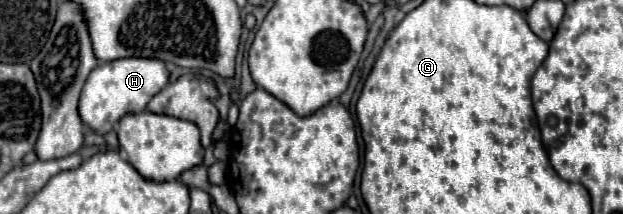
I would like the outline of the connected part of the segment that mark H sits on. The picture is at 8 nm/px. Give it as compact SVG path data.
M119 58L109 64L99 64L95 72L87 78L83 86L83 96L79 100L79 114L83 122L99 134L107 134L113 130L115 122L127 112L141 112L147 108L149 100L165 88L169 82L171 72L167 70L165 62L159 58Z

